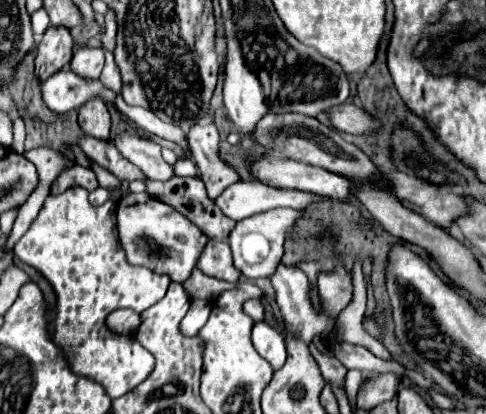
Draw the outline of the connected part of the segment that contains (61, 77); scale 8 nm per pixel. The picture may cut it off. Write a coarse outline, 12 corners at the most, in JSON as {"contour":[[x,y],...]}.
{"contour":[[68,67],[42,83],[44,103],[56,113],[104,95],[98,79]]}

